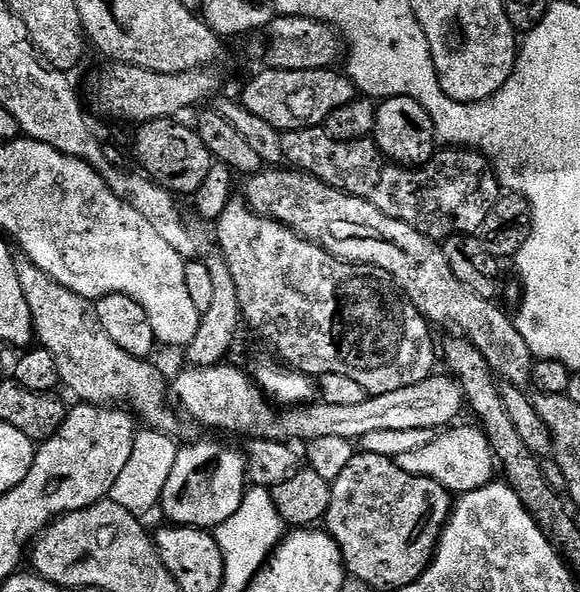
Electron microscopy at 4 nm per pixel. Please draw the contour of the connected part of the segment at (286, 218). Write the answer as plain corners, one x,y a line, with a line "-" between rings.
270,166
249,177
245,184
244,199
256,215
284,225
344,264
367,264
371,270
389,276
431,325
454,323
484,356
495,377
520,389
530,384
532,357
517,323
511,317
509,320
495,301
480,298
465,288
452,274
441,247
408,226
408,222
400,222
384,214
384,210
376,210
372,202
336,190
301,170

